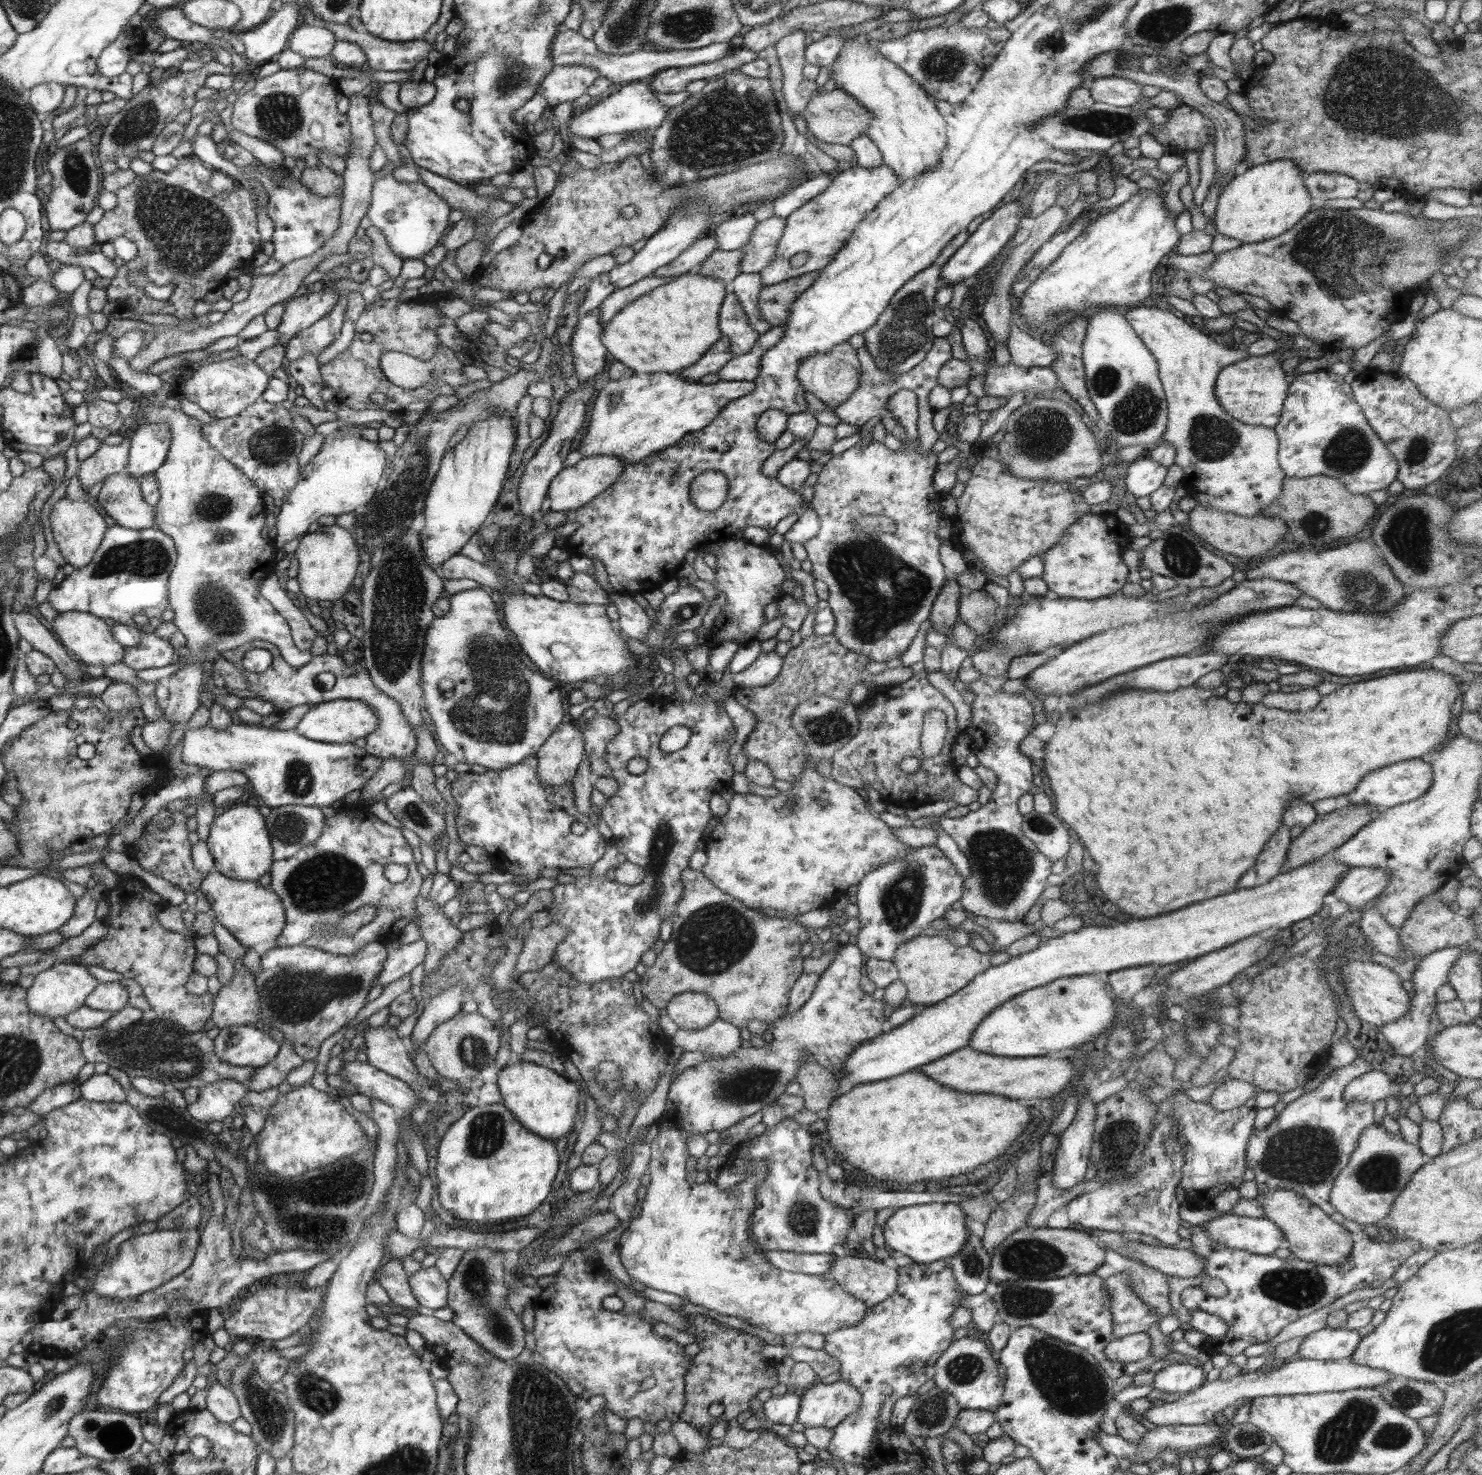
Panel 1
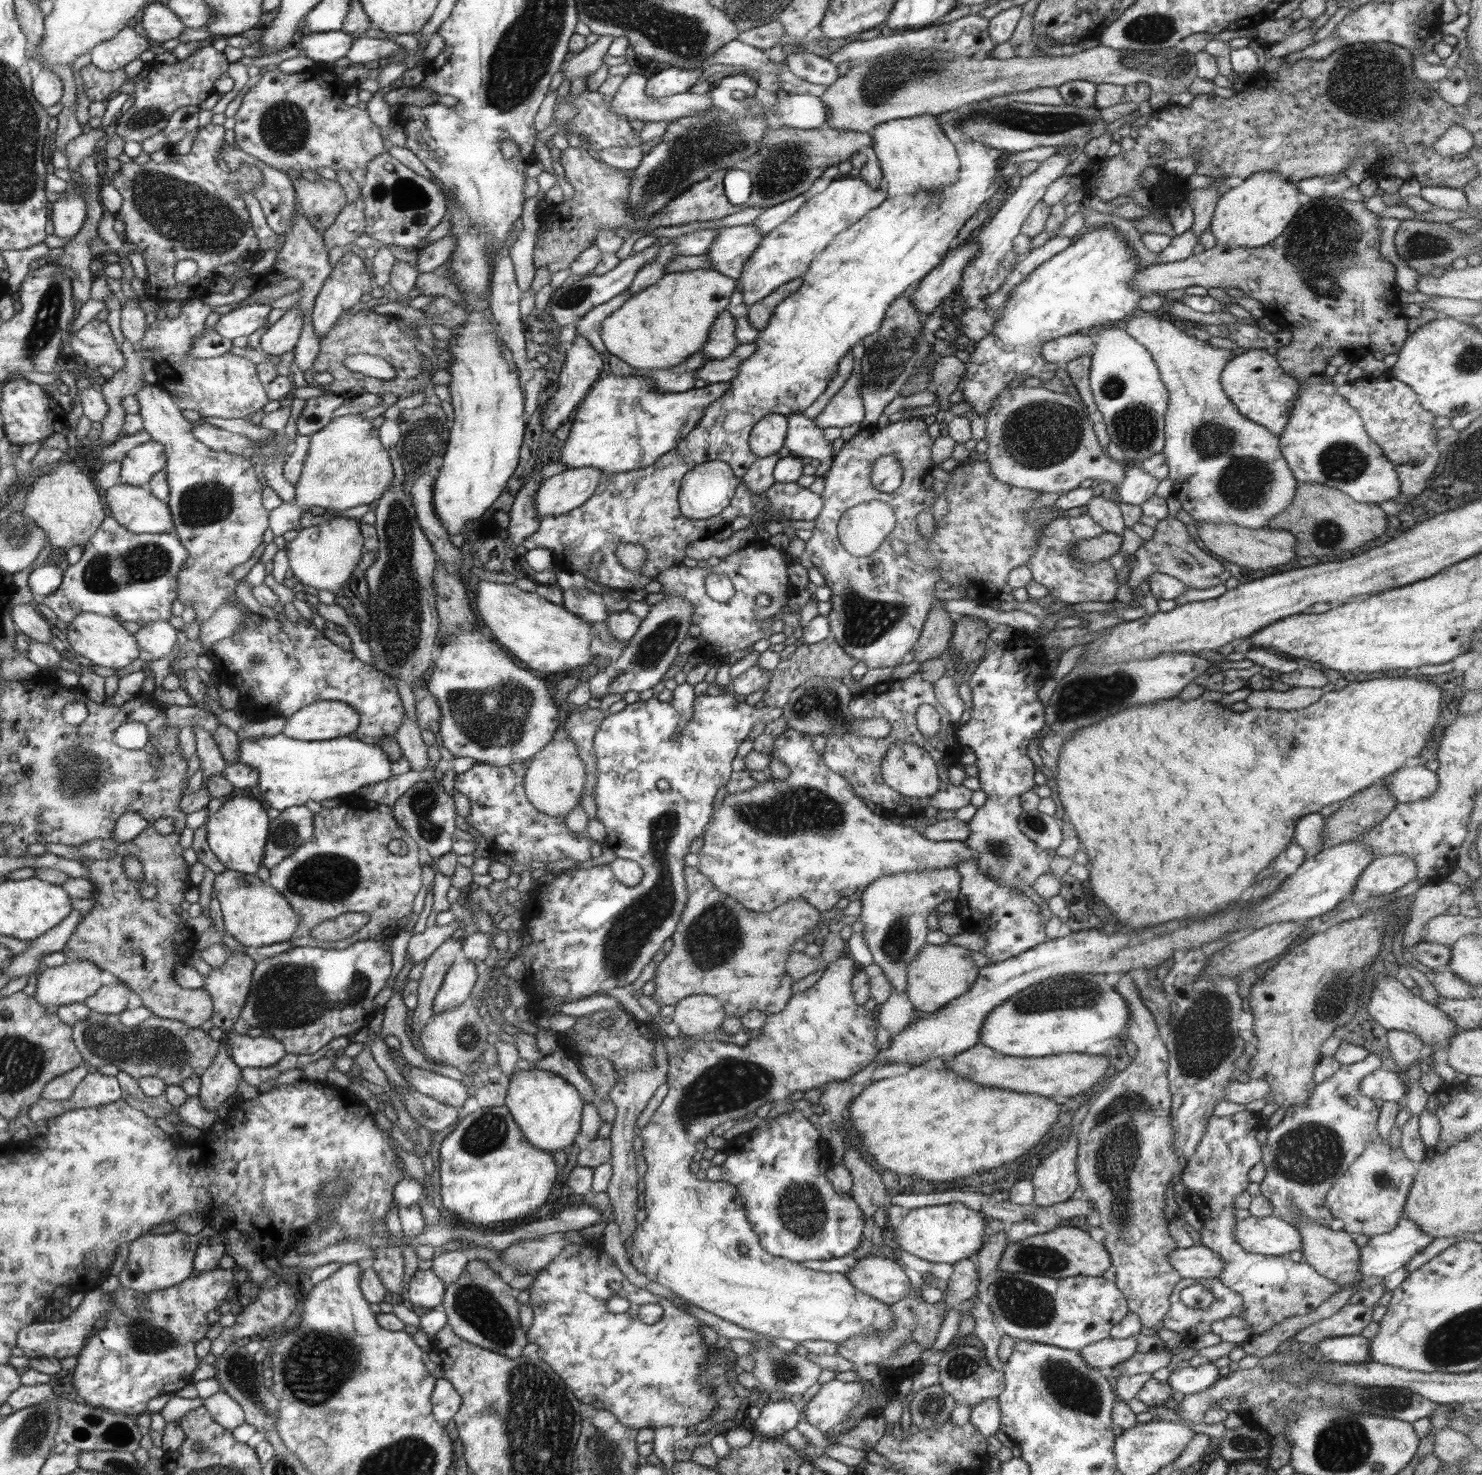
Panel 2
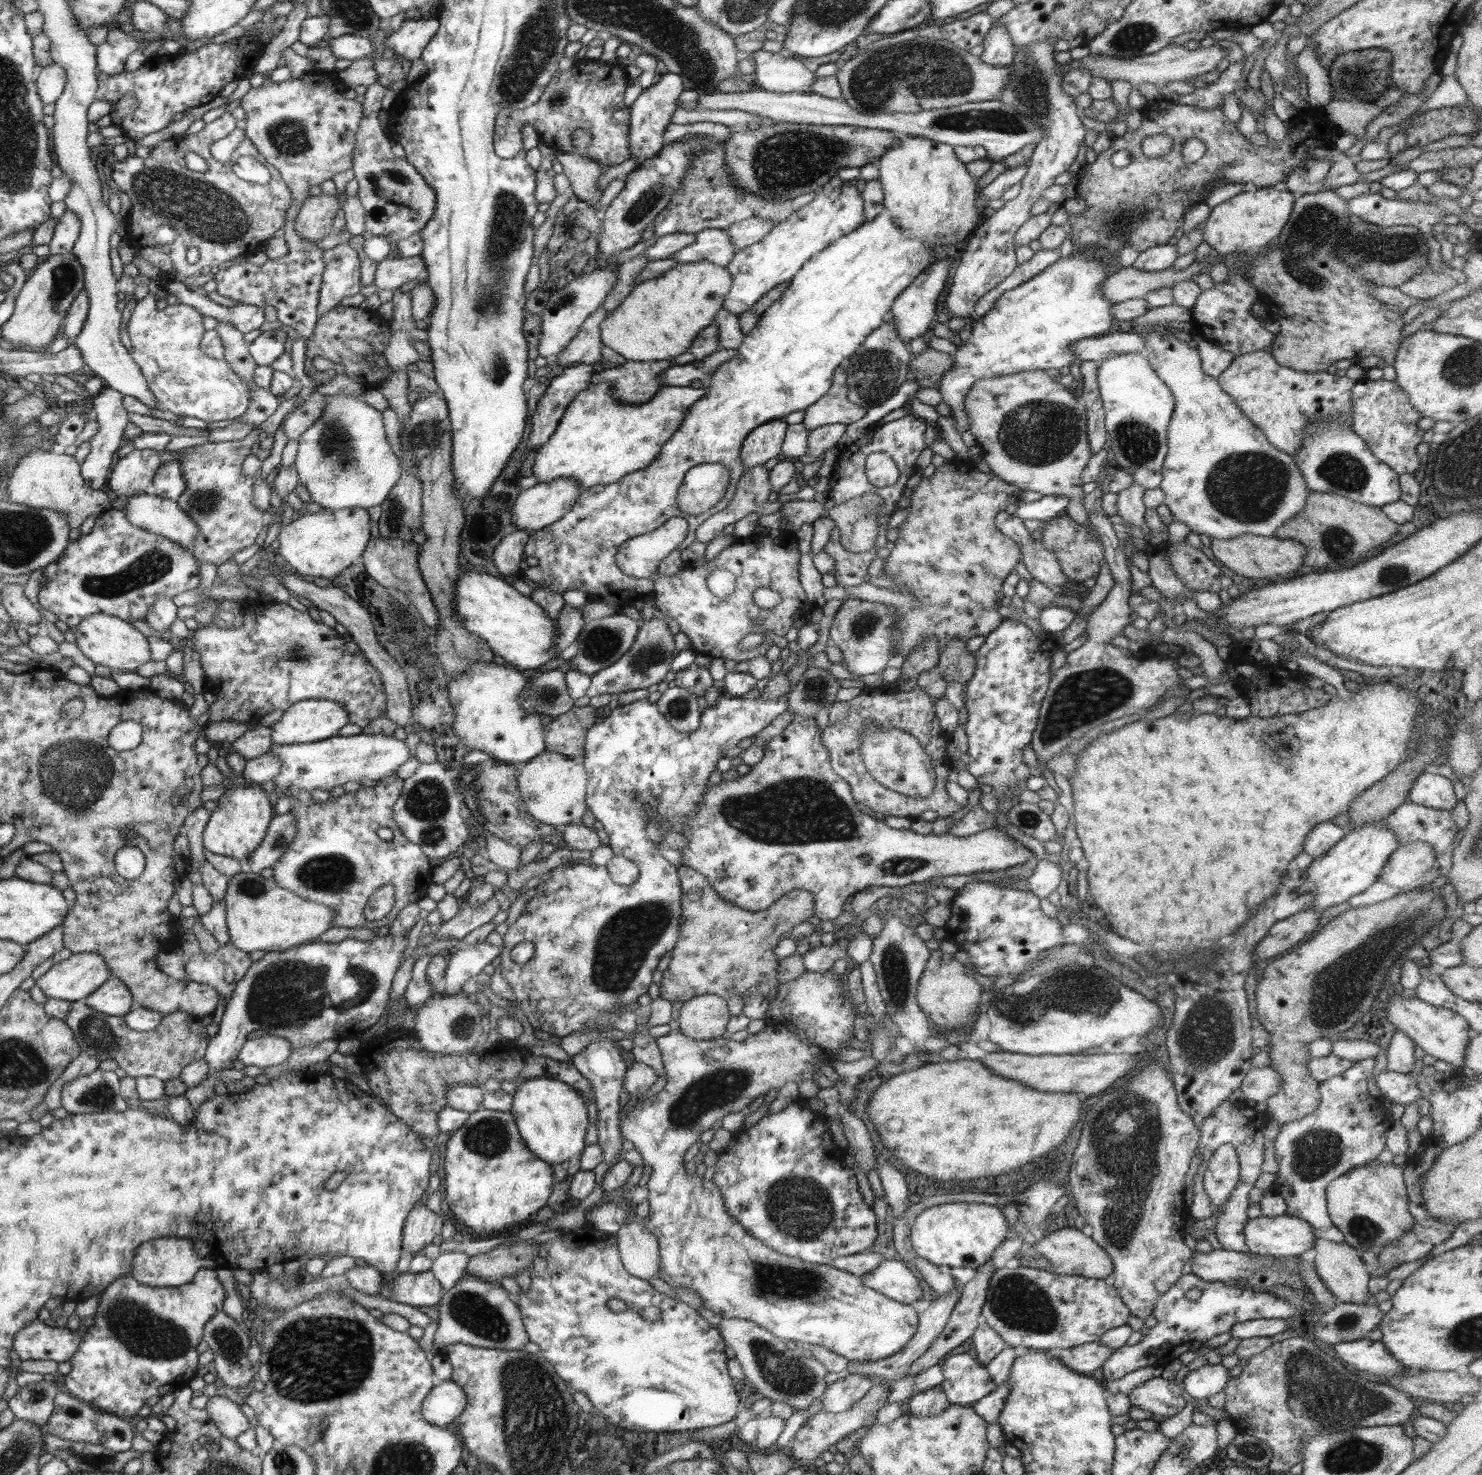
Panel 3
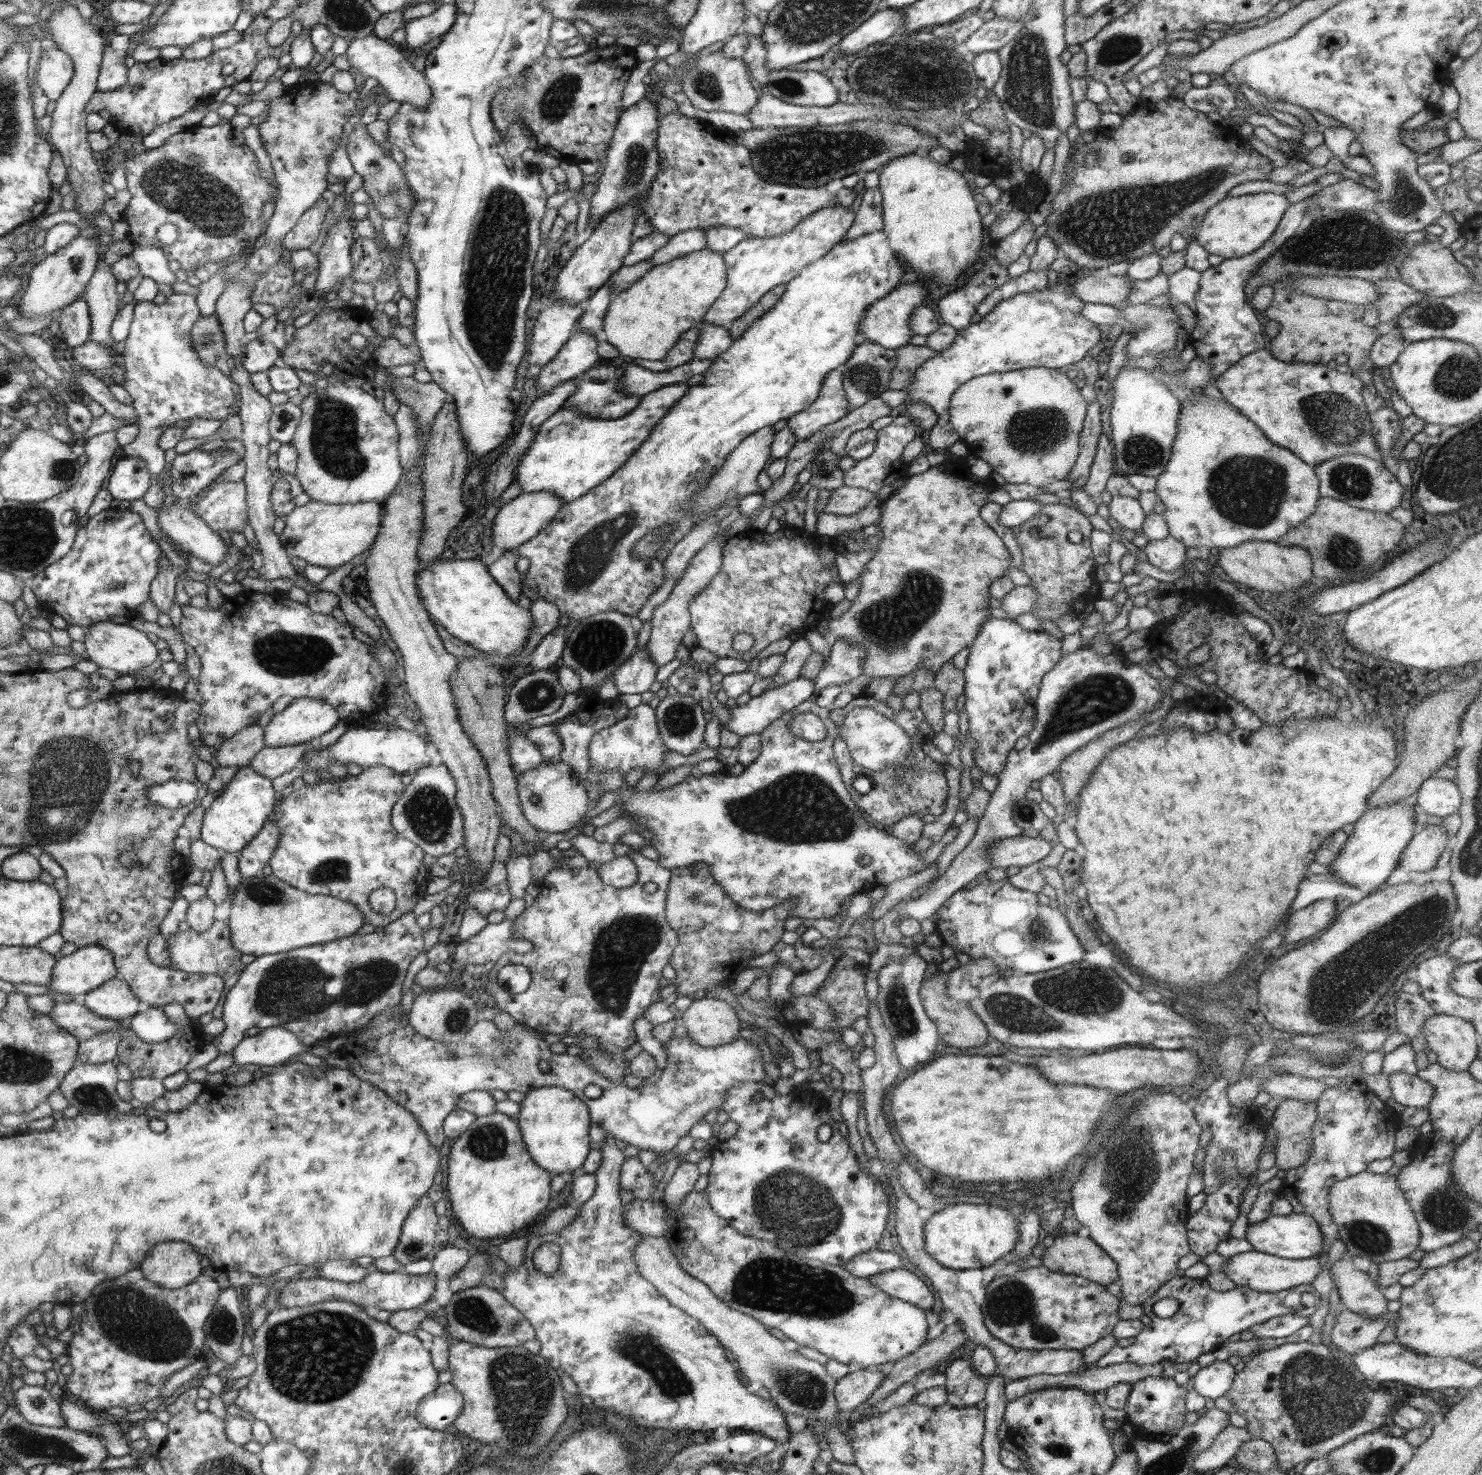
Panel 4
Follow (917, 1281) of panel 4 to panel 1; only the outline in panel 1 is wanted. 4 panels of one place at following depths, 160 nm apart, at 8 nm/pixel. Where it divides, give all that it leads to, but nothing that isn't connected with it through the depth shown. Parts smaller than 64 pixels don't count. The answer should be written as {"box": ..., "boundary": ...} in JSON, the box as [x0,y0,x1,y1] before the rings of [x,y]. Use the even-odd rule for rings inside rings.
{"box":[829,1256,898,1307],"boundary":[[[835,1256],[829,1275],[868,1307],[894,1296],[898,1286],[898,1269],[884,1265],[876,1257]]]}

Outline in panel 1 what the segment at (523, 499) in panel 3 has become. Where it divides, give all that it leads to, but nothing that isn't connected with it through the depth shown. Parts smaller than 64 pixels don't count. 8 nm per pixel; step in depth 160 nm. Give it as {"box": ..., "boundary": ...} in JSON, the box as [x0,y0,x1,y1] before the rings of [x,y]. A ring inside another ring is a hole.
{"box":[547,455,627,512],"boundary":[[[592,455],[591,457],[582,457],[575,466],[564,468],[552,483],[550,483],[547,494],[547,509],[557,512],[570,512],[588,505],[600,493],[614,485],[618,476],[627,466],[625,460],[617,456]]]}

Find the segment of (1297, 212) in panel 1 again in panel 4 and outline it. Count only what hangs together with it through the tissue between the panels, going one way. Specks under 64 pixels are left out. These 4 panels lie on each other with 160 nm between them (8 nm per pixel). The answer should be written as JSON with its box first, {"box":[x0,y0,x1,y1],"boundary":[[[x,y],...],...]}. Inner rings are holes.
{"box":[1195,192,1290,258],"boundary":[[[1272,192],[1228,196],[1208,209],[1204,215],[1195,239],[1210,253],[1222,258],[1240,258],[1258,250],[1278,228],[1290,201],[1287,195]]]}

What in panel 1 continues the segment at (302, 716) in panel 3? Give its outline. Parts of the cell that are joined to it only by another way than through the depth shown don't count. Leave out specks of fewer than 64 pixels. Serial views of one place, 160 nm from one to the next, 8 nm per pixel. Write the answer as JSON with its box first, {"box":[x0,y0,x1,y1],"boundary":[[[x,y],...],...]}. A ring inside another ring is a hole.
{"box":[295,699,379,744],"boundary":[[[338,699],[313,705],[295,729],[301,735],[318,742],[346,744],[354,743],[357,738],[367,738],[379,725],[379,716],[368,703],[361,700]]]}

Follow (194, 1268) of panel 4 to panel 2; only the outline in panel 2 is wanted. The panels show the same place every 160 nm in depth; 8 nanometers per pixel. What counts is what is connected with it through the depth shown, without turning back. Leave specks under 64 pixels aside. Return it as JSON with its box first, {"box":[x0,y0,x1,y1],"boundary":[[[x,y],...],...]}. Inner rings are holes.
{"box":[119,1232,200,1292],"boundary":[[[184,1232],[171,1234],[146,1234],[135,1241],[130,1241],[129,1256],[119,1273],[119,1281],[124,1288],[136,1292],[152,1292],[170,1288],[186,1281],[194,1272],[194,1258],[198,1252],[200,1235]]]}

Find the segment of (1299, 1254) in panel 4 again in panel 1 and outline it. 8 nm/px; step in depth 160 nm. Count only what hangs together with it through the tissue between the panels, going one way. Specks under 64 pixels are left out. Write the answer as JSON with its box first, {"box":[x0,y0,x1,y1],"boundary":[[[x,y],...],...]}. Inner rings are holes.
{"box":[1199,1214,1286,1255],"boundary":[[[1224,1214],[1199,1228],[1205,1229],[1208,1237],[1218,1245],[1257,1255],[1272,1255],[1286,1243],[1282,1230],[1266,1217]]]}

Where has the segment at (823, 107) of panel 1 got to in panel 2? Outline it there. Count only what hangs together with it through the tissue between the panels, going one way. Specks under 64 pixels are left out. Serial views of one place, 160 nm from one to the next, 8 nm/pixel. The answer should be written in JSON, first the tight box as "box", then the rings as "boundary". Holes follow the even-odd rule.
{"box":[820,45,1197,133],"boundary":[[[1099,45],[1095,48],[1082,50],[1073,56],[1056,57],[1013,57],[1001,60],[998,57],[989,57],[984,60],[952,55],[948,50],[926,49],[894,52],[882,55],[872,61],[860,63],[850,67],[842,78],[838,78],[821,94],[820,100],[827,106],[827,127],[836,131],[854,131],[868,133],[883,122],[890,122],[897,118],[912,118],[919,114],[942,114],[956,110],[974,102],[985,101],[994,96],[1012,94],[1012,92],[1026,92],[1032,88],[1045,86],[1060,86],[1072,80],[1086,80],[1097,86],[1100,84],[1128,86],[1130,84],[1145,83],[1154,92],[1182,94],[1189,90],[1189,86],[1197,78],[1195,56],[1181,46],[1163,51],[1154,50],[1114,50],[1108,46]]]}

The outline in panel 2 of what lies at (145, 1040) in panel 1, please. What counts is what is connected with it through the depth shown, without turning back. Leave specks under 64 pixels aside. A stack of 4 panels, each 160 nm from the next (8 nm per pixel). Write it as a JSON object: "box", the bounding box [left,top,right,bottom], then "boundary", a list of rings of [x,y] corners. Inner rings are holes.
{"box":[72,1011,220,1086],"boundary":[[[91,1011],[88,1019],[72,1025],[72,1034],[75,1037],[75,1045],[79,1047],[87,1065],[98,1068],[106,1064],[115,1064],[118,1070],[127,1072],[132,1078],[156,1077],[162,1079],[167,1086],[181,1086],[186,1077],[190,1078],[193,1074],[202,1076],[217,1057],[220,1048],[219,1040],[214,1040],[200,1027],[190,1028],[182,1021],[159,1018],[155,1015],[138,1026],[125,1026],[120,1023],[117,1015]]]}

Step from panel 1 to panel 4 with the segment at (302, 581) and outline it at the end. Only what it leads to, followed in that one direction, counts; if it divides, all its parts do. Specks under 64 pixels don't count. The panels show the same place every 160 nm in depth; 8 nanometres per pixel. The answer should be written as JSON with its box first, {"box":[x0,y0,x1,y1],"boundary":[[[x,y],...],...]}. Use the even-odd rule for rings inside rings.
{"box":[280,500,380,570],"boundary":[[[310,500],[305,506],[295,507],[284,517],[285,528],[280,543],[289,556],[304,559],[307,564],[336,570],[340,564],[350,563],[358,554],[372,546],[380,532],[380,506],[376,502],[358,505],[332,505]]]}

